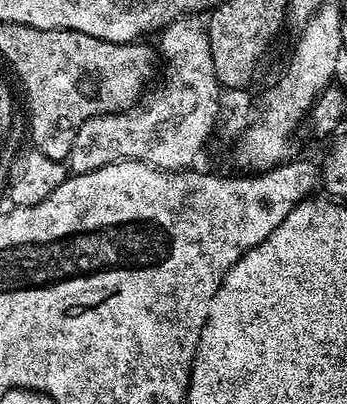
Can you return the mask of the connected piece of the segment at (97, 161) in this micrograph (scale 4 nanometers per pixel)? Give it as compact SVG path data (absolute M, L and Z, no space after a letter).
M182 17L168 23L165 28L160 32L161 38L161 51L159 47L159 55L165 58L165 84L161 87L161 92L157 97L149 103L149 108L146 111L142 109L134 109L131 111L121 111L117 115L100 115L94 119L88 119L83 126L77 130L77 136L73 138L73 144L69 150L69 158L67 160L67 167L74 175L82 175L87 170L88 160L90 166L93 167L106 167L109 163L120 163L127 159L136 159L139 153L143 155L145 151L145 137L149 133L149 129L153 127L153 123L161 117L161 107L173 107L177 105L179 99L183 99L183 91L213 91L218 81L215 77L215 61L211 61L211 45L209 44L209 32L206 24L201 23L197 17Z

